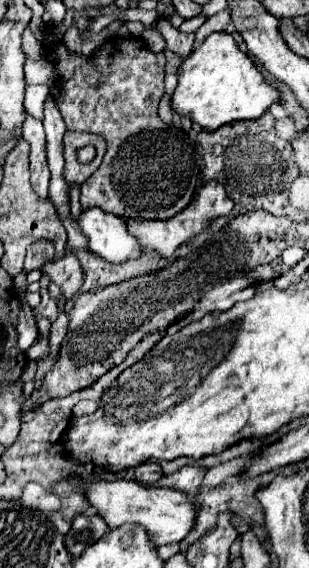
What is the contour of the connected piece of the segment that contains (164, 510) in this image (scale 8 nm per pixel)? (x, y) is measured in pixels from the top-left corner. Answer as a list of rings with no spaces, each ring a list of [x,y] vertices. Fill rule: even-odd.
[[[70,474],[66,476],[66,482],[70,482],[72,486],[84,486],[84,496],[90,502],[90,506],[94,506],[96,514],[108,524],[108,532],[122,526],[122,524],[140,524],[146,528],[148,540],[154,546],[162,546],[162,544],[172,544],[172,542],[180,542],[192,528],[194,524],[194,516],[196,510],[190,504],[190,498],[180,492],[180,490],[172,490],[172,488],[148,488],[142,486],[134,480],[92,480],[92,482],[84,482],[78,474]]]

